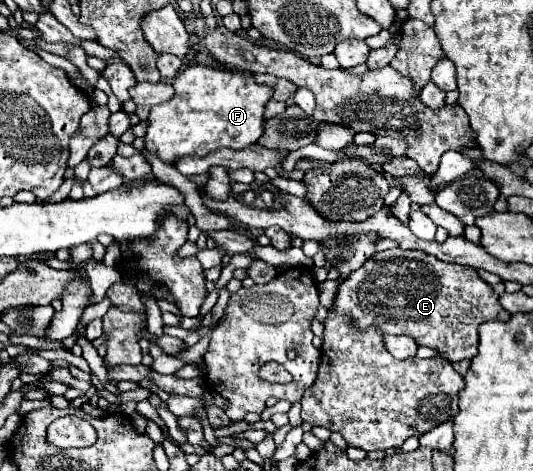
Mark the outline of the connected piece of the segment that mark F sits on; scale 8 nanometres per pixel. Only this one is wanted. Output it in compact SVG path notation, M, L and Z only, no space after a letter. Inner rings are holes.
M191 63L177 75L173 89L173 101L151 109L149 129L145 135L147 149L159 153L167 165L171 165L175 157L205 157L221 147L243 149L257 143L257 139L263 135L263 111L273 95L273 89L259 85L251 73Z

